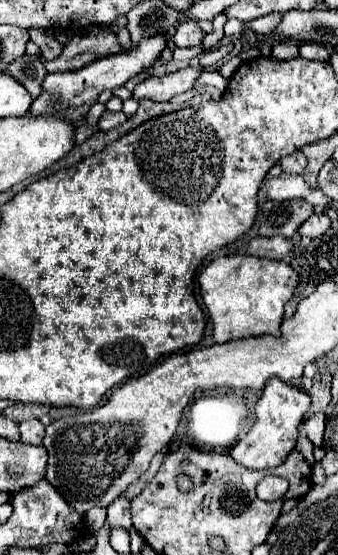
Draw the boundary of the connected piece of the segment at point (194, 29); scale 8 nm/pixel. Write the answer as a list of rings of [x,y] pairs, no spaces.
[[[183,20],[177,28],[177,32],[173,34],[173,42],[181,48],[201,46],[203,38],[205,38],[205,32],[199,28],[199,24],[195,20]]]

